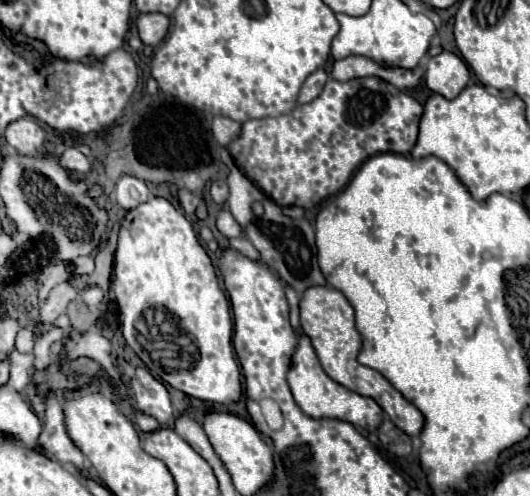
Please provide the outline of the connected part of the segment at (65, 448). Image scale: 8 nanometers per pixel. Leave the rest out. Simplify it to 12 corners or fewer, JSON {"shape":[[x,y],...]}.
{"shape":[[50,391],[38,445],[58,461],[82,467],[84,455],[64,427],[64,409]]}

